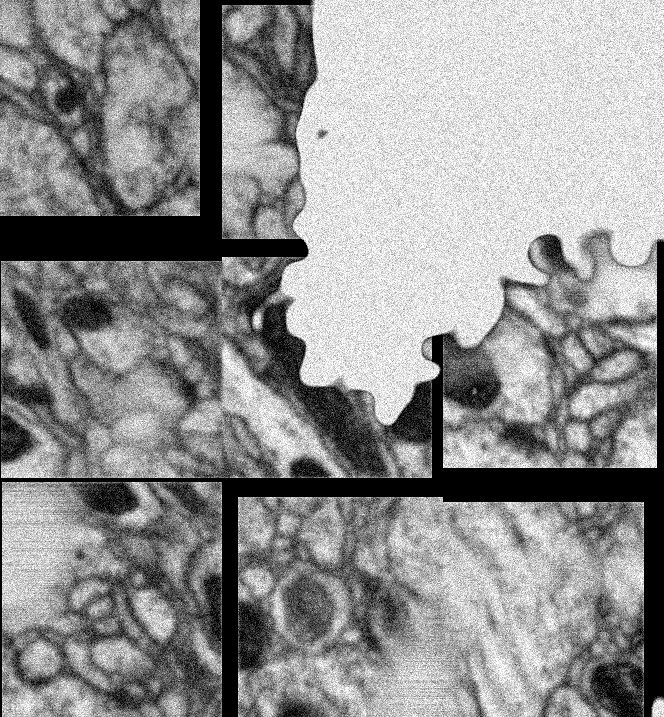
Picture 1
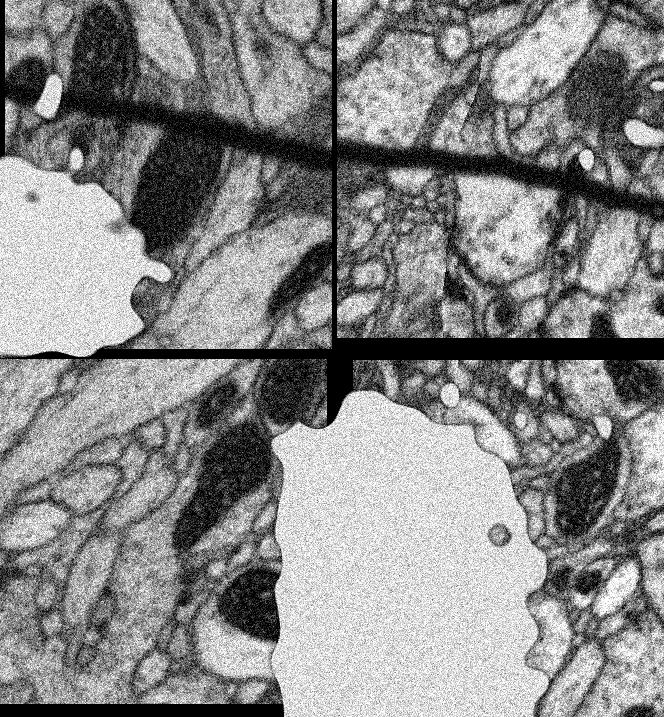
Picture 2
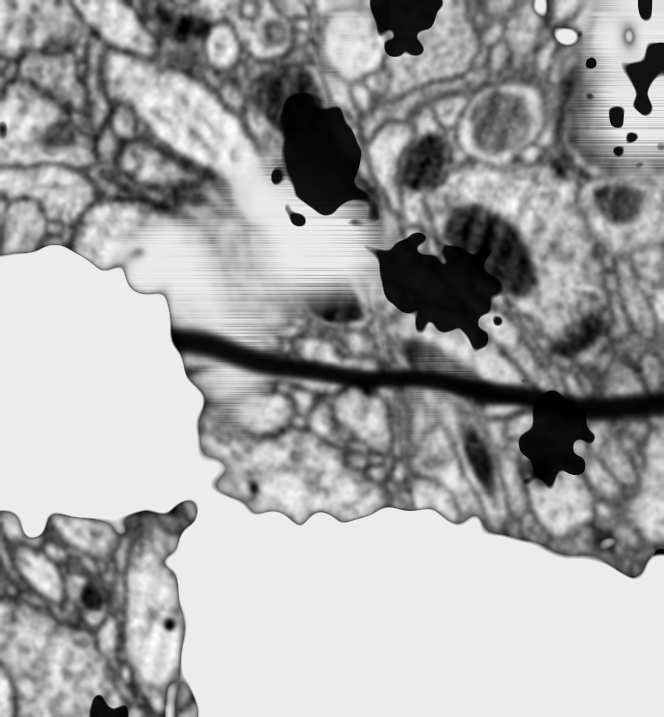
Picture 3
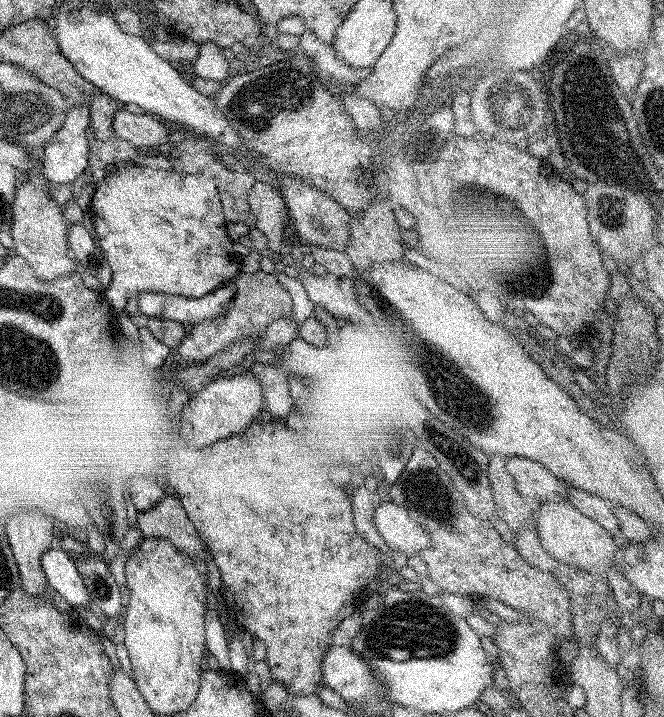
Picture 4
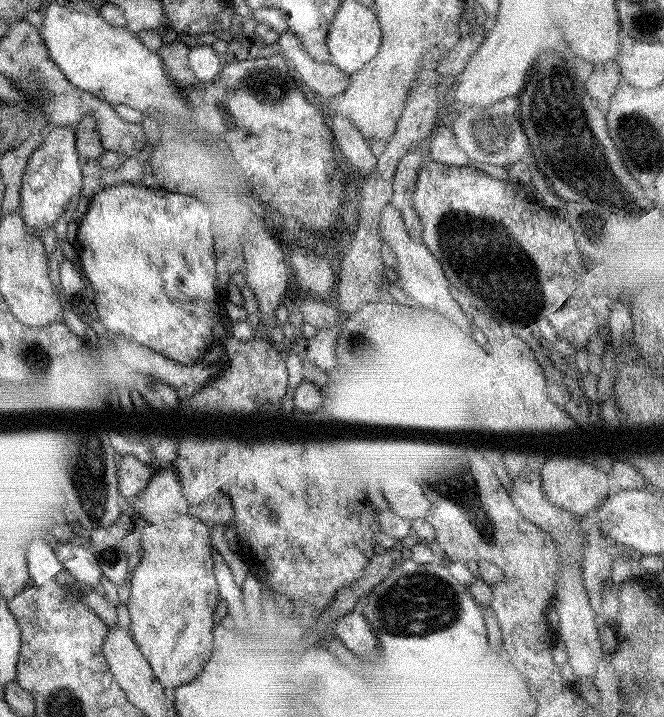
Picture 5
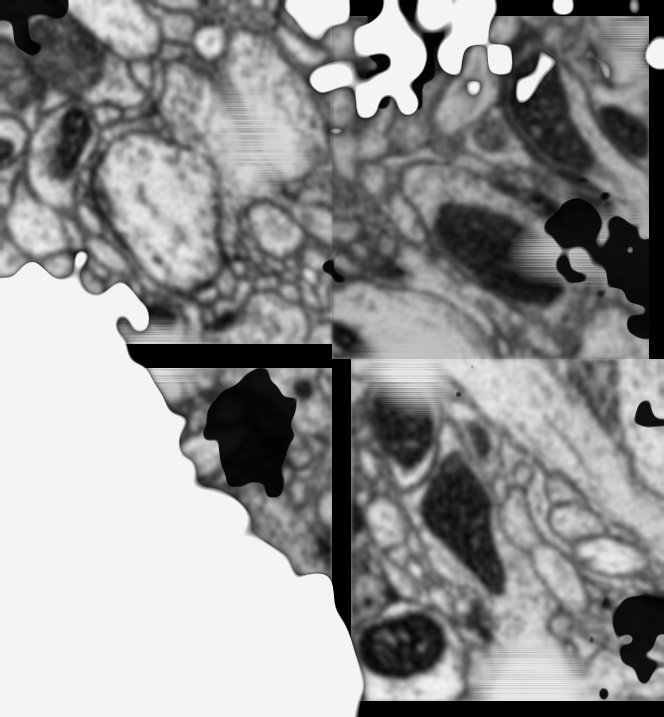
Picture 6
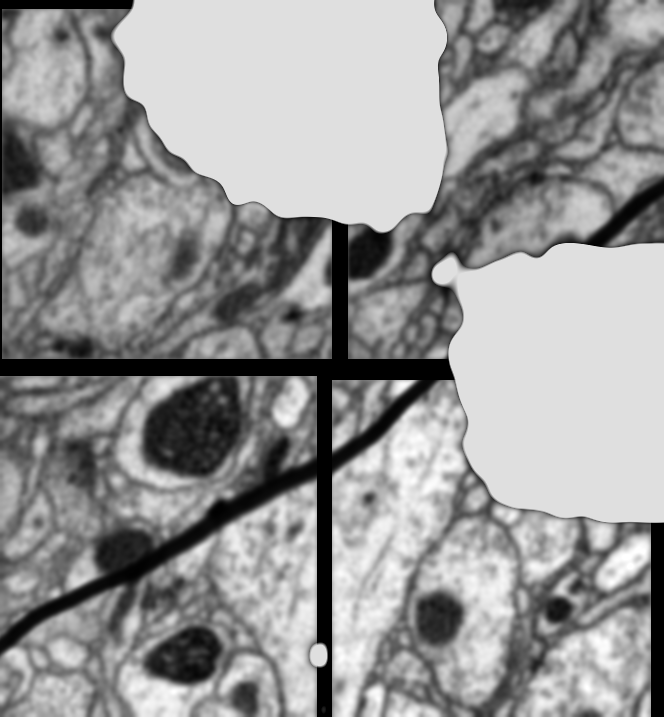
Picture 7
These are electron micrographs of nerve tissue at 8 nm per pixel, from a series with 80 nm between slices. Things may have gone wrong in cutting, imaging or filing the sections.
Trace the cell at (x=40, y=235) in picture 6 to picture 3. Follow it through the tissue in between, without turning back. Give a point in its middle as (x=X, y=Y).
(x=24, y=227)

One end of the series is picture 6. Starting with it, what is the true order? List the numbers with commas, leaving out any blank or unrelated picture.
6, 2, 5, 4, 3, 1, 7

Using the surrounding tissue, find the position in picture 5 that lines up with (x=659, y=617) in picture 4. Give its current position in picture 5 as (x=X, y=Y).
(x=644, y=571)

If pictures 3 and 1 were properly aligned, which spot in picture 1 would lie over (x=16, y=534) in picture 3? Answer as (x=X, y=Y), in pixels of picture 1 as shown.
(x=3, y=43)

